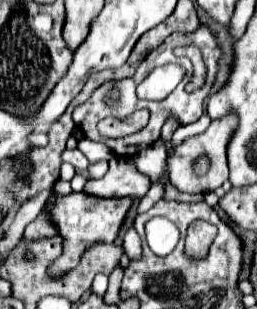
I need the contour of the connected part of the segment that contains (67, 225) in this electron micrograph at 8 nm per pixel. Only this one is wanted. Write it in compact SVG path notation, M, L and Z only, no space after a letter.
M85 192L67 194L67 196L53 194L47 200L45 208L49 210L51 222L57 228L59 236L63 238L63 254L55 262L51 262L49 274L63 276L79 264L81 254L87 248L91 248L97 242L113 242L117 238L121 222L125 218L127 210L131 208L131 198L99 198L99 196L91 196Z

